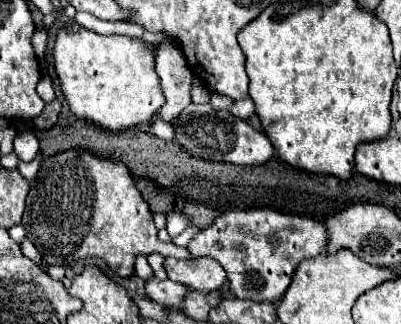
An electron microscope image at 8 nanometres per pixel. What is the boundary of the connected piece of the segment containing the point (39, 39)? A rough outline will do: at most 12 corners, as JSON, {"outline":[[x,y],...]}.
{"outline":[[37,29],[31,45],[33,51],[43,61],[43,73],[47,73],[45,49],[47,31]]}

